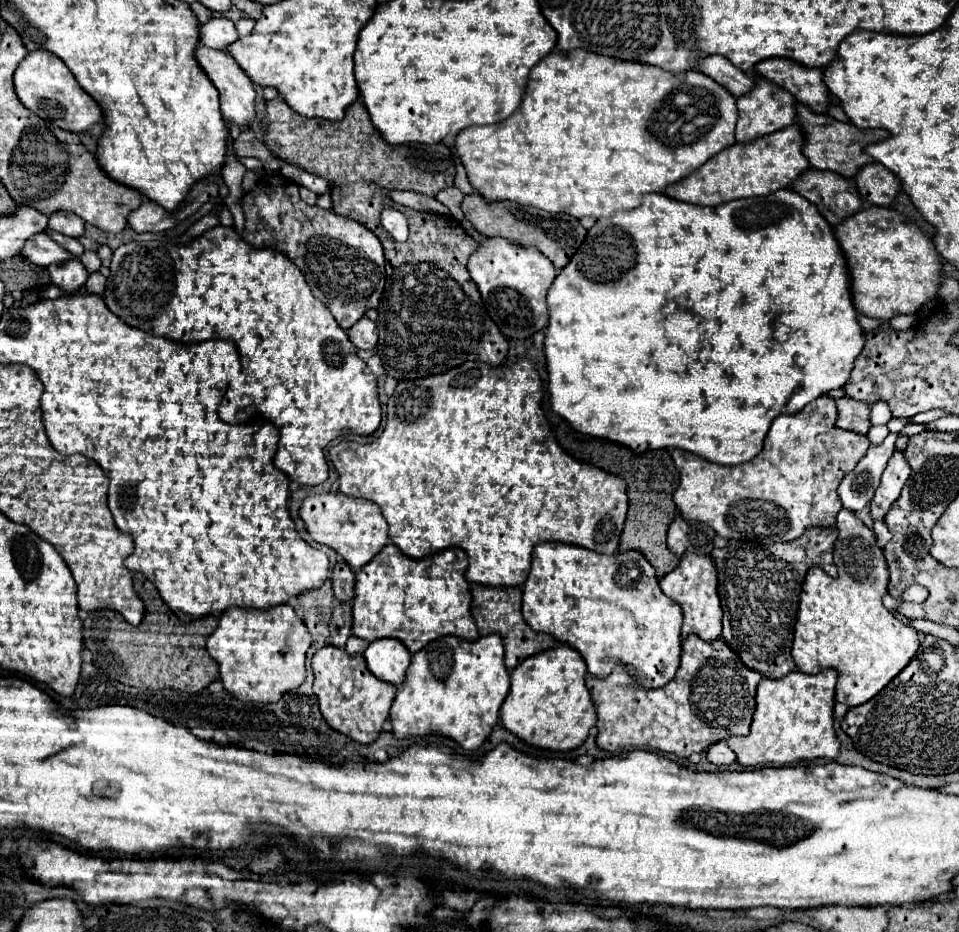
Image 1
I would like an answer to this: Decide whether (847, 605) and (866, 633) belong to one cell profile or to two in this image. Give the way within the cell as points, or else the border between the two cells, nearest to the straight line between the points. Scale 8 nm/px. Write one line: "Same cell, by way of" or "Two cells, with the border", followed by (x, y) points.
Same cell, by way of (852, 620)

